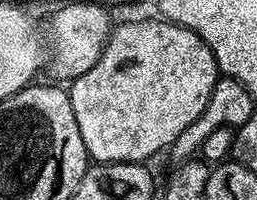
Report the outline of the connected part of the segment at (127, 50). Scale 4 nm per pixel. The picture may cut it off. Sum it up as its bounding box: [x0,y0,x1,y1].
[68,18,218,164]

